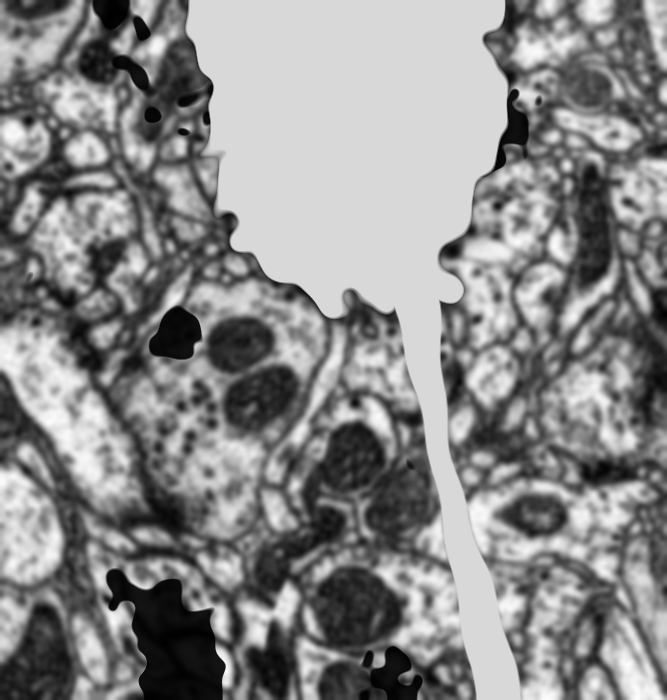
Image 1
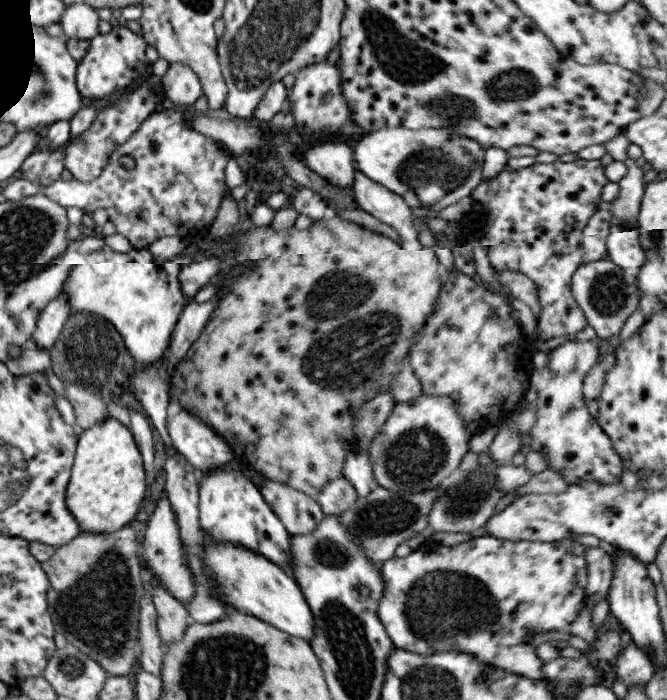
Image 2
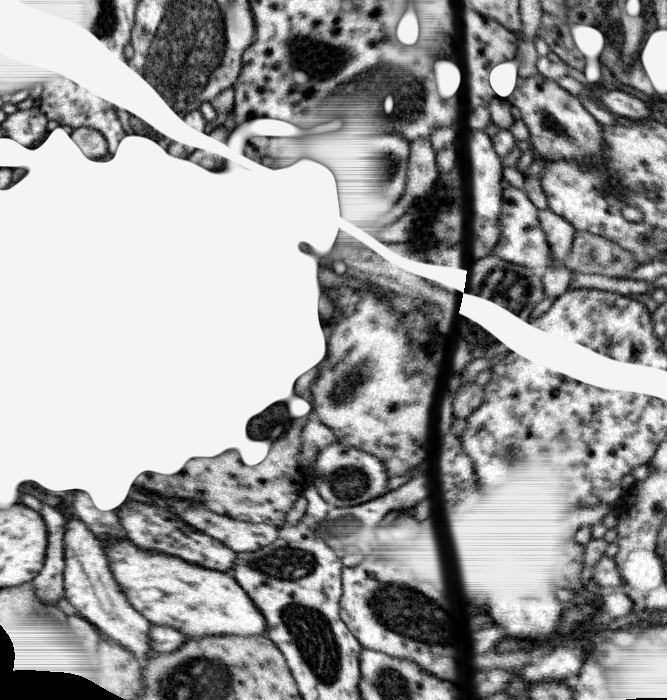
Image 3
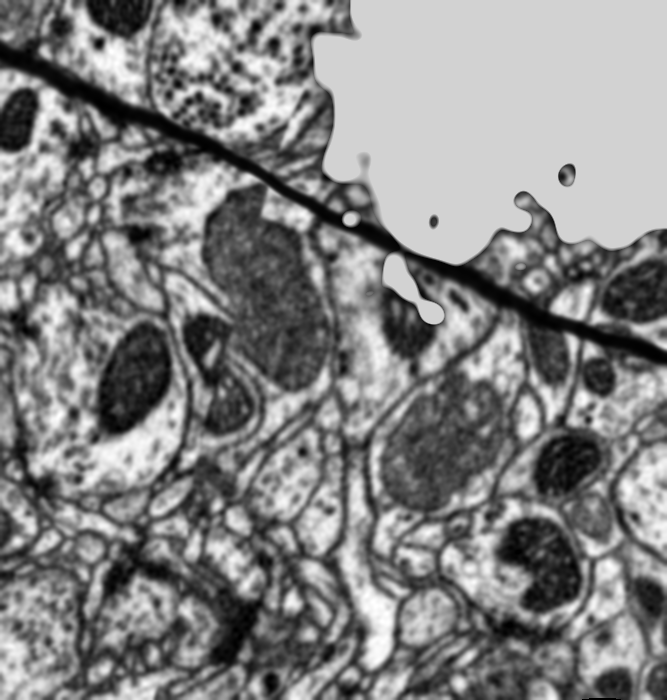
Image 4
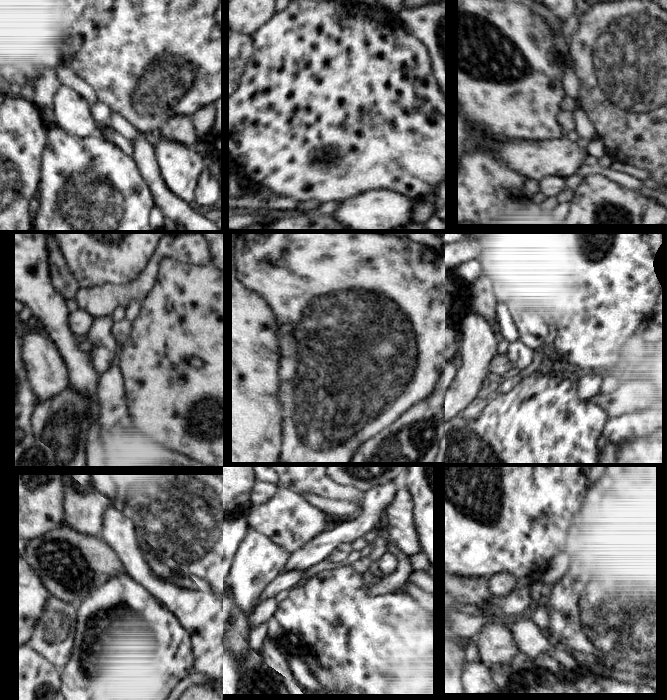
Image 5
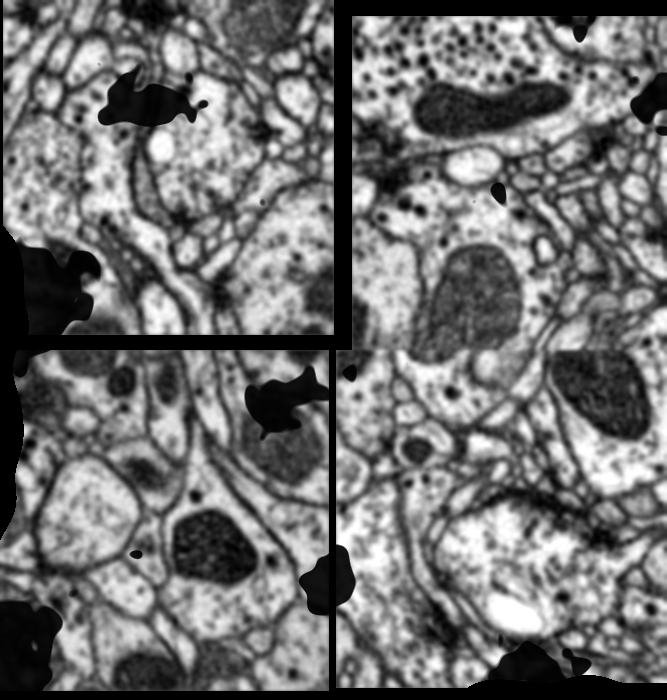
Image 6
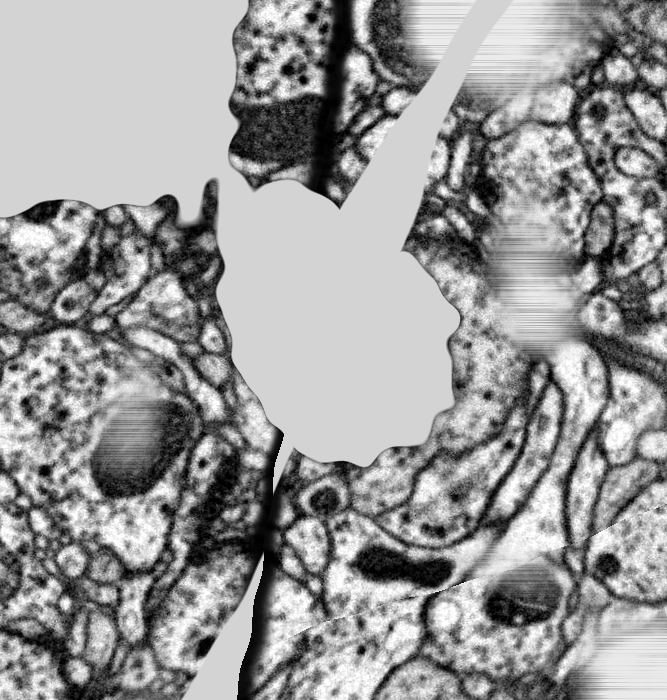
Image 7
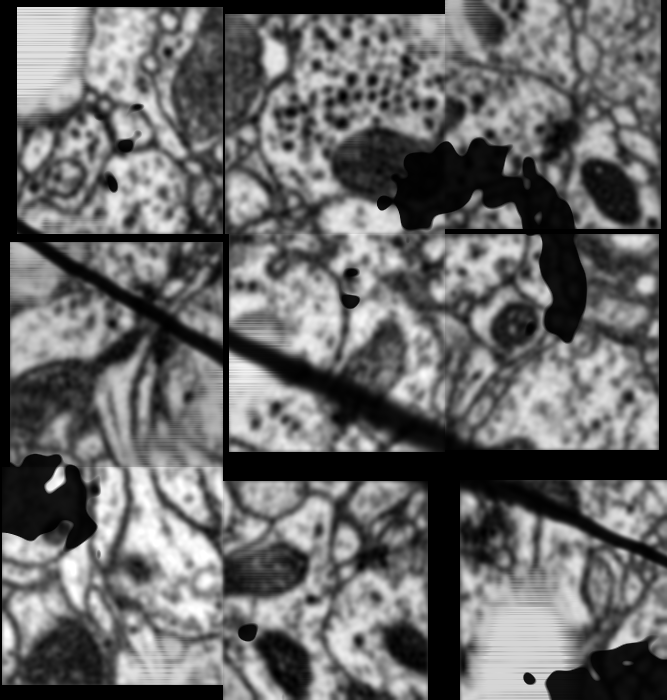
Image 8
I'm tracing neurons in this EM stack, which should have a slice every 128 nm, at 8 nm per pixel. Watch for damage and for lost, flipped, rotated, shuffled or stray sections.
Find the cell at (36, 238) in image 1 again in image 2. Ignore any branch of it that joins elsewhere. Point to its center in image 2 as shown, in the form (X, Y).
(175, 190)

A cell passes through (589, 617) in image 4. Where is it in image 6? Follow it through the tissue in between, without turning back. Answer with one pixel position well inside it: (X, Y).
(123, 587)

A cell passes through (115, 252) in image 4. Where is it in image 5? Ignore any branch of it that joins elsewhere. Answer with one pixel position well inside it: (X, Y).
(478, 348)

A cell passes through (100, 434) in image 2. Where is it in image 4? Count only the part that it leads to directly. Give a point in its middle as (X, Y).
(661, 495)

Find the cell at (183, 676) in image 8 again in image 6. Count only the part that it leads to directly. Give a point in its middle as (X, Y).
(295, 678)

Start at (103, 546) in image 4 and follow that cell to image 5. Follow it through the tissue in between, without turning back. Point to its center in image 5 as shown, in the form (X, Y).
(497, 646)

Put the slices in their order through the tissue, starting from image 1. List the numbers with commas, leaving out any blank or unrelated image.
1, 2, 3, 8, 7, 6, 5, 4

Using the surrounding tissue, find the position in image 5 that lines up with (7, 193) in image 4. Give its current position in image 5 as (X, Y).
(599, 304)

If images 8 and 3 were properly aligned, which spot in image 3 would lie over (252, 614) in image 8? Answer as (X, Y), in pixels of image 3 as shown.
(279, 594)

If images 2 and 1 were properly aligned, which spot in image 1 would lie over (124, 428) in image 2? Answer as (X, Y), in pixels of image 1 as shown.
(19, 479)

